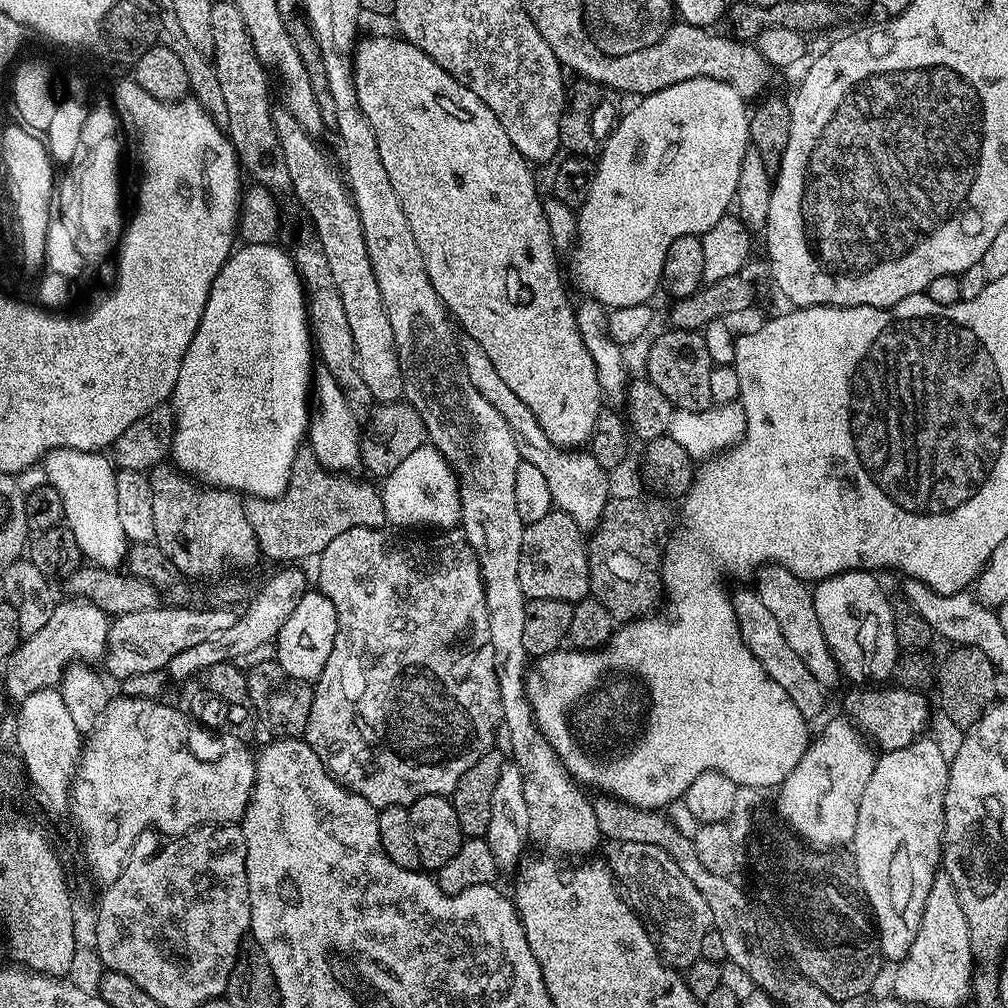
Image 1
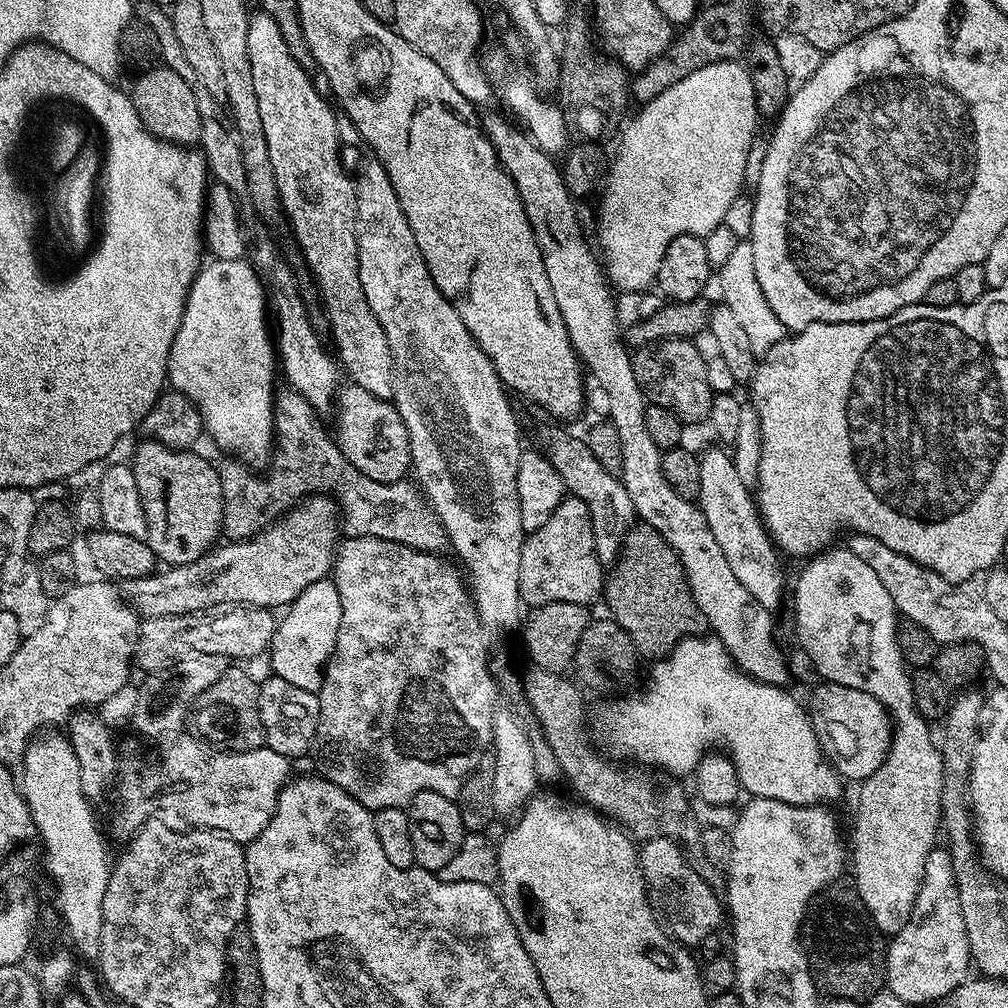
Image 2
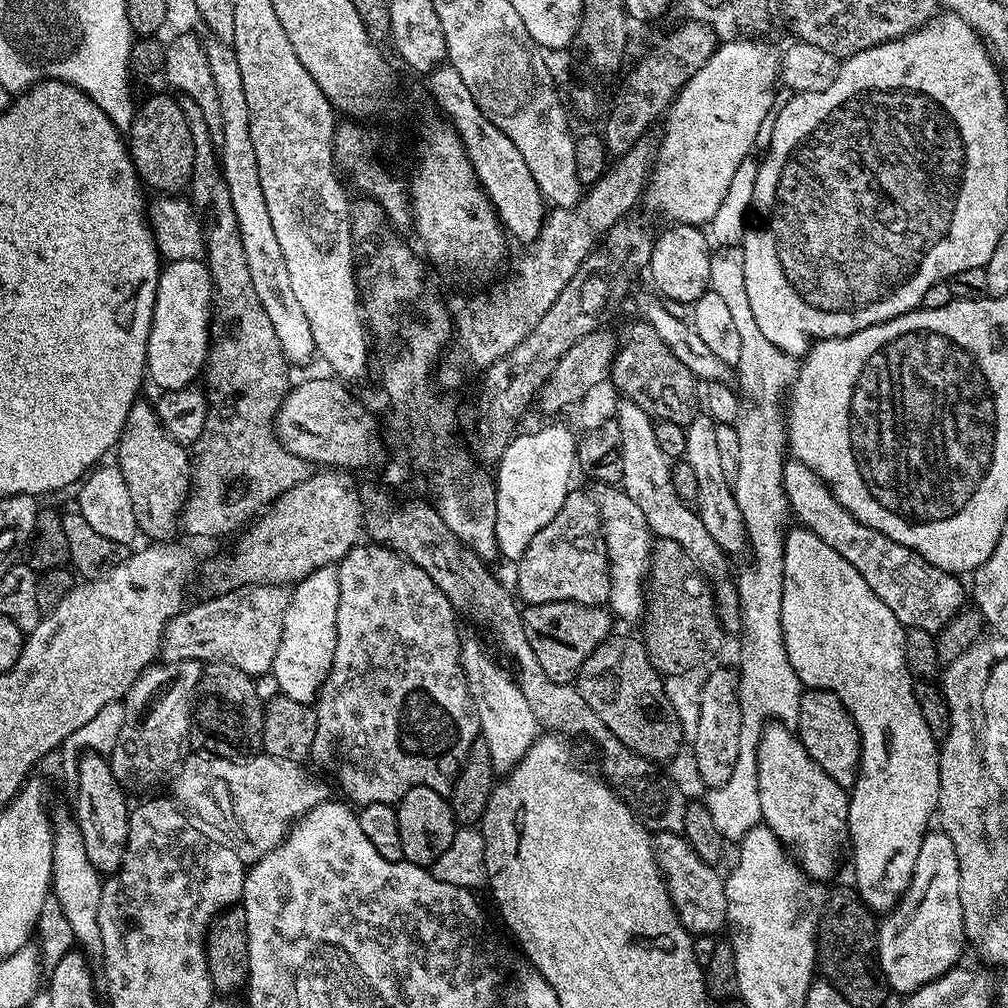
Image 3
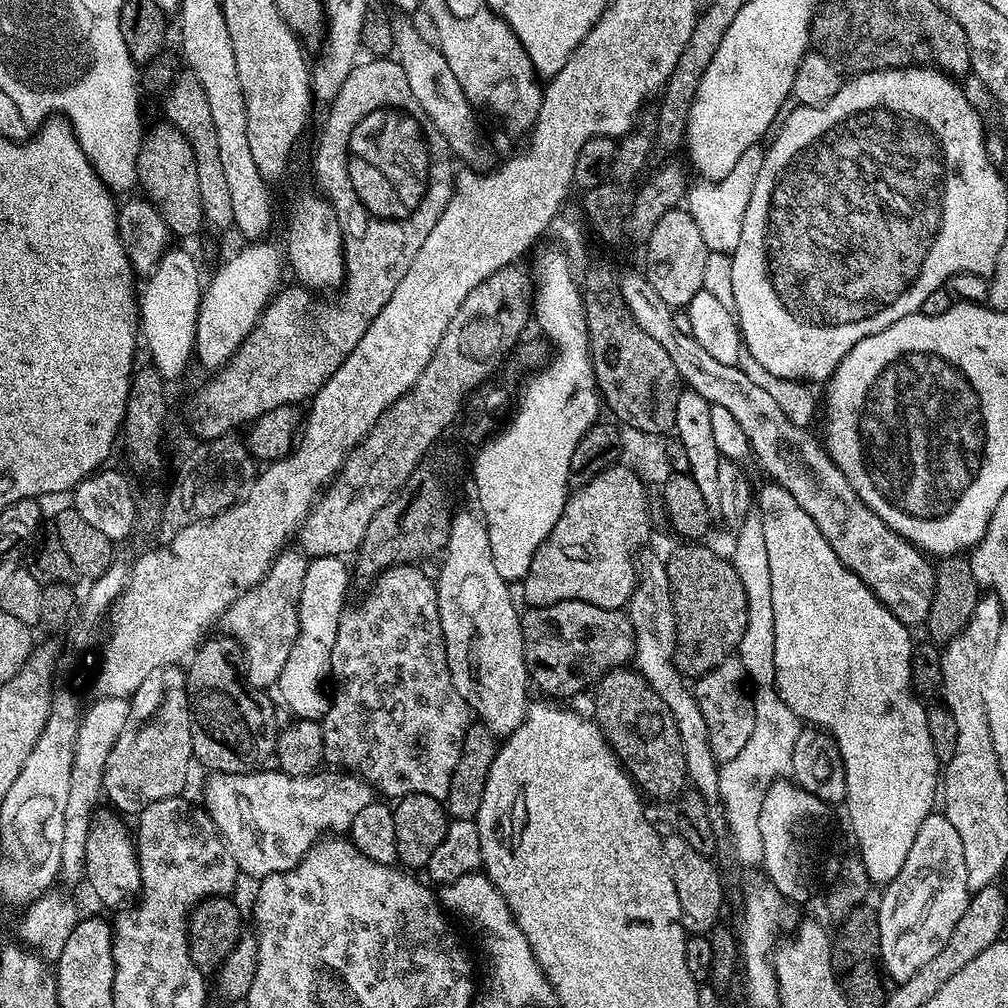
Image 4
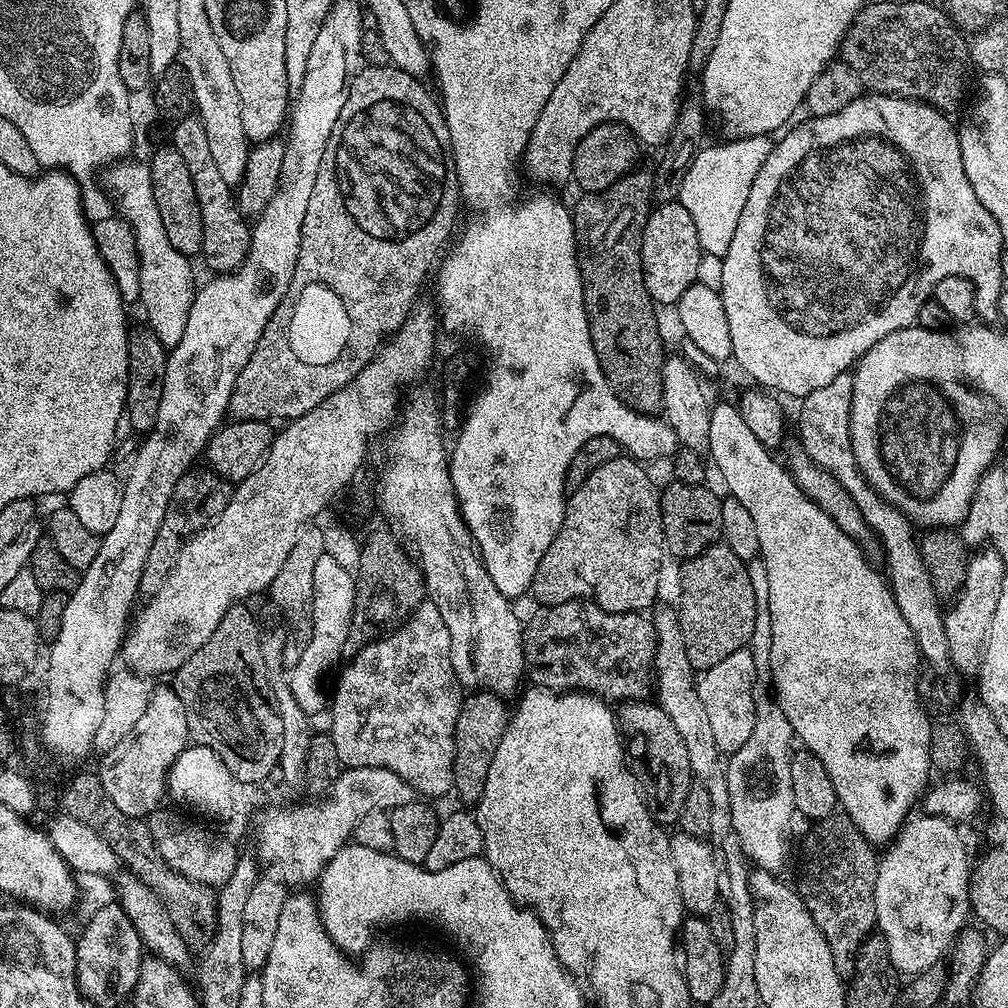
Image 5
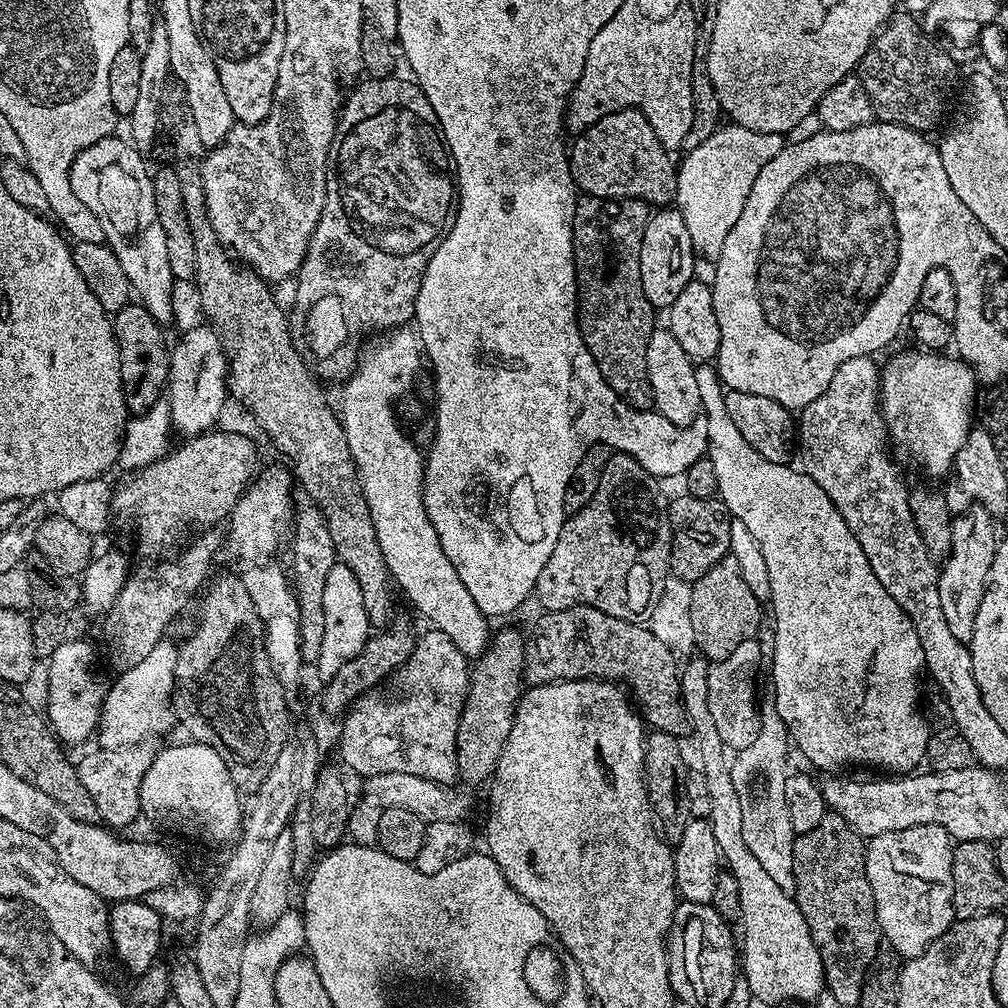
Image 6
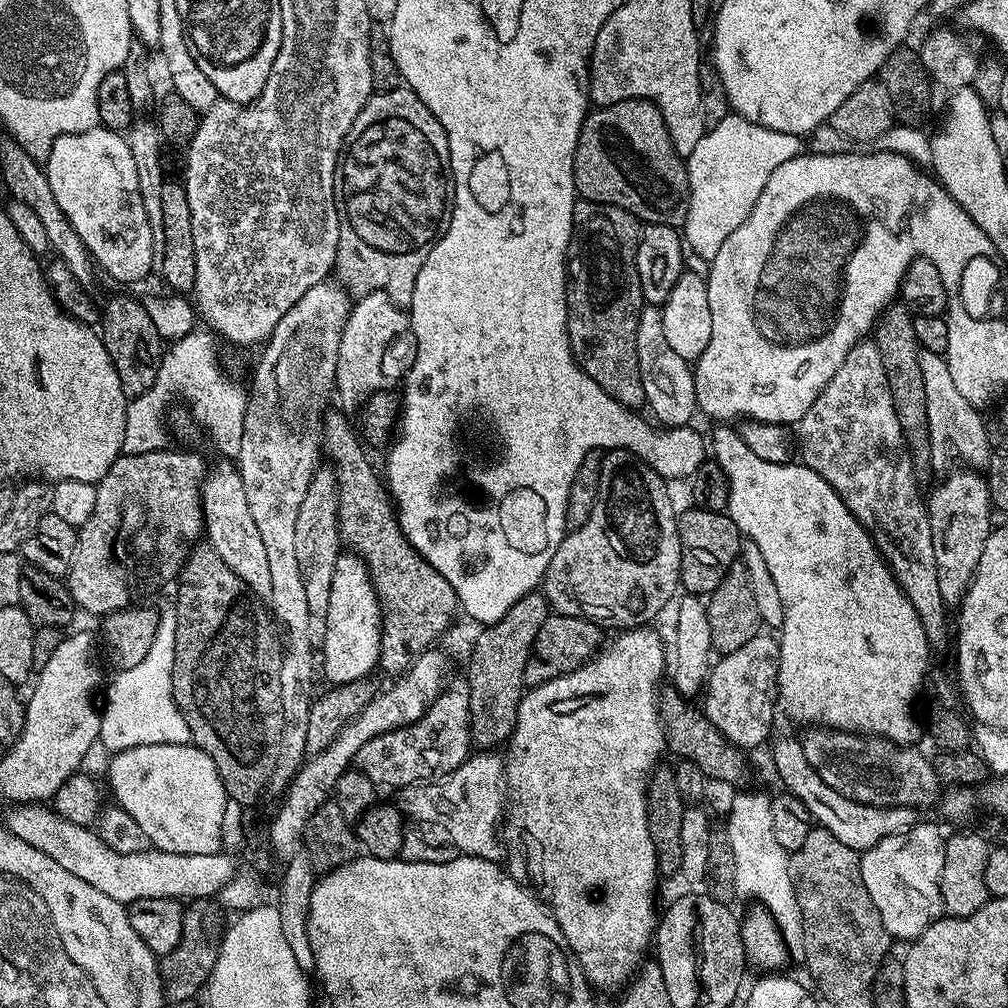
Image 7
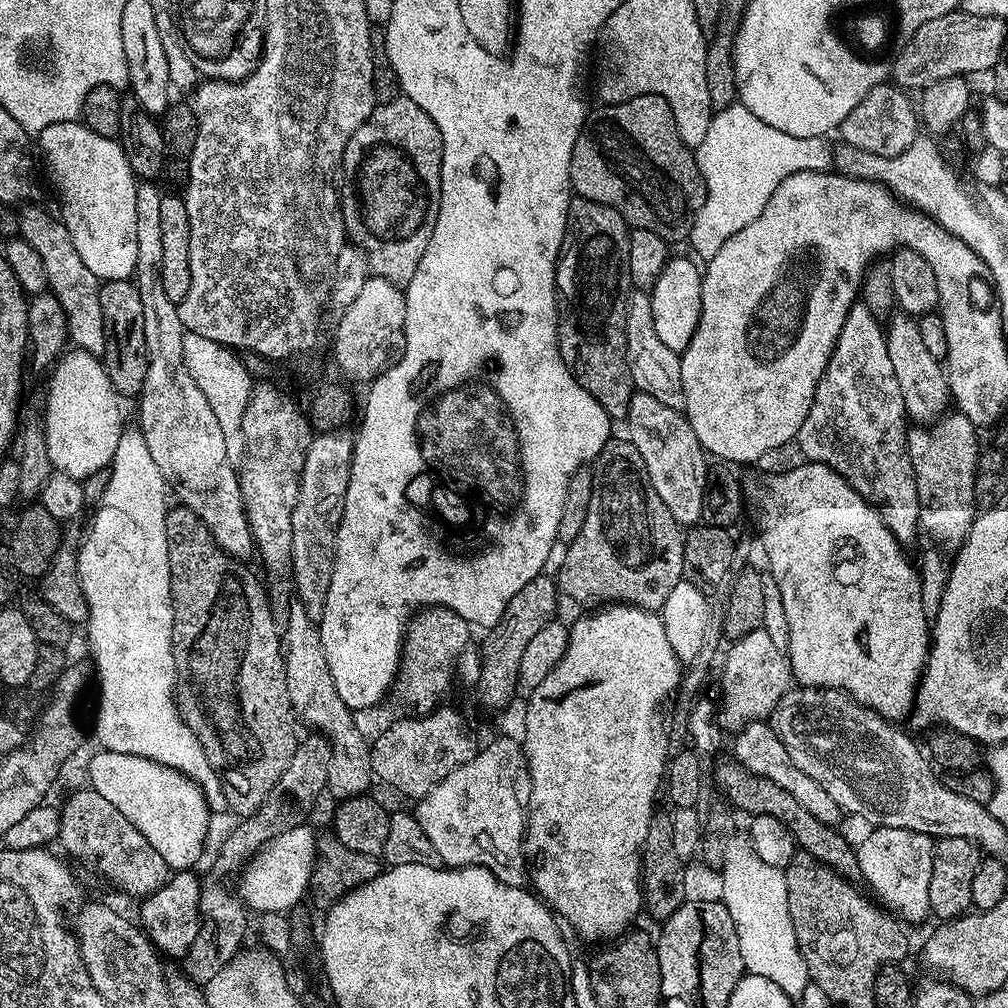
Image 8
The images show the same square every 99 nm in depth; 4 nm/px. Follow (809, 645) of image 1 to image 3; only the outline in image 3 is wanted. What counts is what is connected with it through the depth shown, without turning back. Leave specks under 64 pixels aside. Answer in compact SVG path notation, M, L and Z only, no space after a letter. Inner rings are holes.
M698 414L686 426L686 450L683 454L683 459L687 460L696 477L698 477L698 498L696 504L698 511L702 518L702 526L706 526L710 538L714 538L714 542L718 542L718 546L726 554L733 554L732 552L745 551L748 548L748 535L746 534L746 526L742 518L742 510L738 508L738 502L732 493L732 484L730 483L730 473L722 470L722 457L718 451L718 441L716 439L716 421L712 419L711 415Z

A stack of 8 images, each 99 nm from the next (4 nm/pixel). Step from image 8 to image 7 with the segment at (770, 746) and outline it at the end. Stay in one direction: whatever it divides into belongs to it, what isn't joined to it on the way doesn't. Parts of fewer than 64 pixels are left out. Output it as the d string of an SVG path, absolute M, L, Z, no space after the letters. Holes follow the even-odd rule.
M799 739L796 740L776 740L772 744L772 764L776 767L776 772L780 775L783 787L806 806L809 816L819 827L830 830L838 842L850 846L858 853L865 853L873 848L878 841L887 836L902 834L910 830L918 823L918 816L910 808L879 808L873 804L863 804L857 800L851 800L834 786L828 786L822 782L820 775L806 762L804 745Z

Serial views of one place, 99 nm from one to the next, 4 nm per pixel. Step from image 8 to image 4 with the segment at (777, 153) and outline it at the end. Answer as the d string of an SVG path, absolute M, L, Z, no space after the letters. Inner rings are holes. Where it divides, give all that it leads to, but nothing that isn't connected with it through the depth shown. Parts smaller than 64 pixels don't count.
M750 147L738 162L734 162L734 170L721 180L701 179L696 182L700 184L693 183L689 187L686 207L694 222L698 222L702 242L706 242L709 252L731 254L736 251L738 238L742 238L742 218L746 218L746 206L750 206L750 194L754 194L754 182L763 161L764 152L759 147Z

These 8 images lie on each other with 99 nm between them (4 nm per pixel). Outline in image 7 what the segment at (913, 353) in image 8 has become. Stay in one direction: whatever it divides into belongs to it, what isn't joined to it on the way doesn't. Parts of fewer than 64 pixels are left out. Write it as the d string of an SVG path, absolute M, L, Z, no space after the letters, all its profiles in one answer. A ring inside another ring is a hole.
M921 351L920 369L922 370L922 386L926 396L926 418L928 419L928 437L932 447L933 465L952 464L948 466L963 466L968 470L980 470L993 459L992 444L988 441L990 428L984 425L981 409L974 407L966 398L962 398L958 386L954 382L954 377L950 375L950 366L944 356L939 356L933 352Z

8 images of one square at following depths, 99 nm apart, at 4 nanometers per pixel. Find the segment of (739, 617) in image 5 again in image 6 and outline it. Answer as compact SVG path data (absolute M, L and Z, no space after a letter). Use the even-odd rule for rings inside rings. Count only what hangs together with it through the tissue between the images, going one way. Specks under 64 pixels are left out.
M731 554L720 559L714 567L702 574L691 585L690 622L694 628L694 638L699 655L708 662L730 658L742 642L753 639L762 627L760 608L762 602L754 598L754 593L746 587L742 579L742 569L734 562Z

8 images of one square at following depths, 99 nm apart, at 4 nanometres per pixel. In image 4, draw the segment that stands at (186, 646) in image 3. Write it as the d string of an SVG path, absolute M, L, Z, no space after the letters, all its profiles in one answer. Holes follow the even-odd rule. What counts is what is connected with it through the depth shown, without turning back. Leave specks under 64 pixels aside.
M285 550L276 557L272 569L246 594L234 601L223 616L218 620L219 626L224 628L227 635L233 636L244 648L244 662L248 673L248 682L254 688L272 690L279 685L282 666L286 666L286 658L290 658L290 650L296 644L298 636L298 618L300 617L300 599L302 598L302 582L306 582L306 570L308 569L309 557L299 550Z

